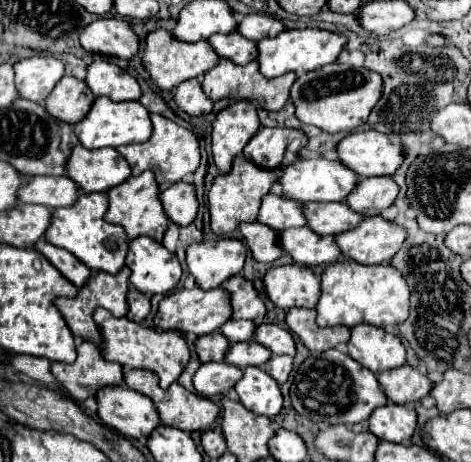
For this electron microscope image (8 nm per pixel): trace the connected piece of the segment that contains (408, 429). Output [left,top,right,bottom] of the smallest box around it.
[368,403,416,443]

